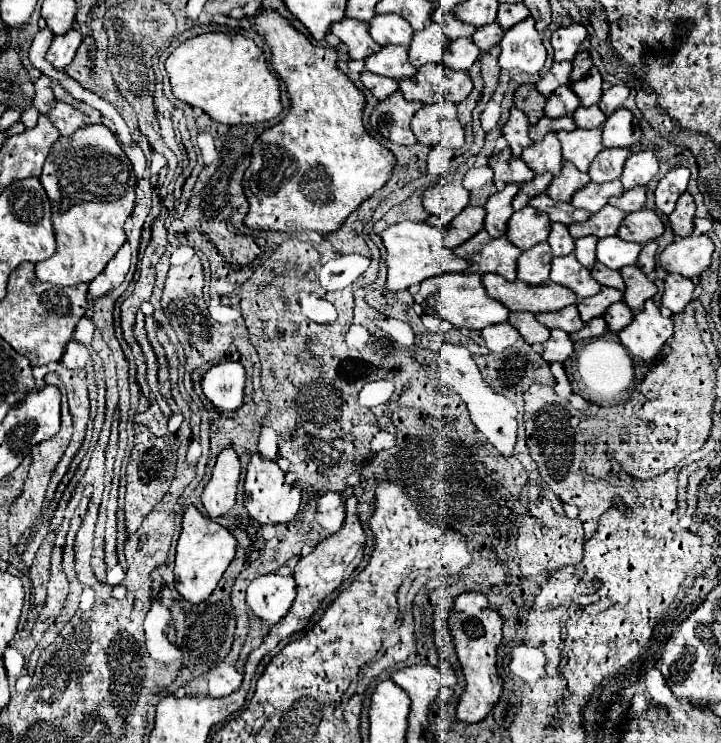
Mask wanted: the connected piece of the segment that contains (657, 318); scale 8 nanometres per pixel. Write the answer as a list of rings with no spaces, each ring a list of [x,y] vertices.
[[[652,299],[644,303],[644,309],[634,315],[632,323],[624,327],[618,337],[620,343],[628,349],[628,353],[642,363],[652,363],[666,339],[674,333],[674,321],[662,315],[660,307]]]

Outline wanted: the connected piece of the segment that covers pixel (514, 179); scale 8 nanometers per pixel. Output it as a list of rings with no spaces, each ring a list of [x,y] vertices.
[[[500,153],[498,155],[492,155],[490,157],[490,163],[488,163],[494,171],[494,181],[496,183],[526,183],[526,181],[532,181],[534,173],[532,169],[528,169],[528,165],[518,159],[518,157],[508,157],[508,159],[502,159]]]

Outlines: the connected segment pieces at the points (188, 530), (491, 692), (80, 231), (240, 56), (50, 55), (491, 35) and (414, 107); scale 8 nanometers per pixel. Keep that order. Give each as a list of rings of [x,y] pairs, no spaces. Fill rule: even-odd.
[[[188,505],[188,509],[184,511],[182,533],[180,533],[178,549],[176,549],[174,575],[176,575],[178,593],[190,603],[206,601],[210,597],[210,593],[216,589],[216,585],[218,585],[220,577],[224,575],[224,571],[228,569],[230,561],[234,559],[236,547],[238,547],[238,541],[228,529],[224,529],[214,519],[202,515],[196,505]]]
[[[468,591],[456,597],[456,605],[450,613],[450,633],[454,637],[454,647],[460,659],[460,665],[466,675],[466,691],[458,703],[456,715],[464,723],[478,723],[490,715],[494,705],[502,695],[502,685],[492,681],[496,673],[496,649],[502,643],[502,625],[504,619],[496,609],[484,609],[484,597],[480,593]]]
[[[102,123],[86,125],[84,129],[78,129],[76,133],[72,133],[70,137],[60,137],[56,141],[56,145],[52,145],[52,153],[48,155],[48,161],[44,163],[44,169],[42,169],[42,175],[40,175],[40,183],[46,189],[48,199],[52,203],[52,221],[54,221],[54,231],[56,231],[56,253],[50,259],[46,259],[46,261],[36,263],[36,277],[38,277],[38,281],[48,281],[48,283],[54,283],[54,285],[76,285],[80,281],[92,281],[96,275],[100,275],[104,271],[104,265],[108,265],[108,261],[116,255],[116,251],[126,241],[122,225],[128,219],[128,215],[132,213],[132,209],[134,209],[134,191],[136,191],[136,175],[132,171],[130,159],[126,157],[124,149],[120,147],[116,135],[106,125],[102,125]]]
[[[204,33],[178,45],[166,59],[172,93],[192,107],[200,107],[224,125],[262,123],[280,115],[280,83],[268,69],[262,49],[240,33]]]
[[[72,27],[64,35],[54,35],[52,45],[50,45],[48,53],[46,53],[46,59],[56,69],[64,69],[74,59],[74,53],[76,53],[80,41],[82,41],[82,35],[80,35],[80,31],[76,27]]]
[[[492,23],[492,25],[484,25],[484,27],[476,29],[476,33],[472,35],[472,41],[474,41],[482,51],[488,51],[488,49],[492,49],[494,45],[500,43],[500,37],[504,37],[504,31],[500,29],[500,25]]]
[[[398,89],[374,107],[370,115],[372,129],[396,145],[414,145],[416,137],[410,131],[410,121],[420,107],[420,101],[406,101]]]

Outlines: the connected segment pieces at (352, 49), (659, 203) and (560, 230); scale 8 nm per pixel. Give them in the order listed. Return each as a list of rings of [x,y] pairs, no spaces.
[[[342,19],[330,27],[334,35],[340,37],[344,45],[348,45],[348,55],[350,59],[360,59],[364,61],[366,57],[374,55],[380,51],[380,45],[372,41],[368,33],[368,23],[366,21],[356,21],[356,19]]]
[[[676,167],[660,179],[660,183],[656,187],[656,207],[658,207],[658,211],[662,211],[664,215],[670,215],[674,211],[676,199],[688,187],[688,179],[690,179],[690,169],[684,169],[684,167]]]
[[[552,223],[552,231],[550,231],[550,237],[548,237],[548,243],[552,247],[552,253],[560,255],[560,257],[574,251],[574,239],[568,233],[568,227],[562,225],[562,223]]]

